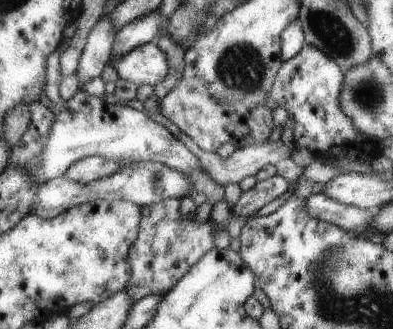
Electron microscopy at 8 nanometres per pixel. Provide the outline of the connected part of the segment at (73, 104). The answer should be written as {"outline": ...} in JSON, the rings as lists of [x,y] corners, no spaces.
{"outline":[[[78,88],[59,109],[59,113],[49,127],[41,156],[29,166],[28,172],[41,182],[49,181],[64,176],[68,166],[76,160],[95,155],[125,164],[153,161],[184,174],[189,182],[191,180],[195,195],[200,200],[193,213],[198,223],[209,217],[211,207],[223,196],[223,186],[217,184],[203,170],[200,159],[181,145],[181,142],[165,127],[151,121],[141,111],[122,106],[119,102],[115,105],[107,105],[103,99],[91,96]]]}

